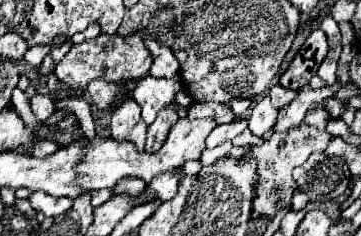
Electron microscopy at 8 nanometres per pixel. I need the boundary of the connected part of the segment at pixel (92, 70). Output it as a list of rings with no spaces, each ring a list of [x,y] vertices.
[[[99,34],[93,40],[85,40],[81,44],[73,44],[71,50],[63,56],[61,62],[55,66],[55,76],[67,84],[71,90],[85,90],[89,82],[93,80],[105,80],[105,82],[129,82],[139,80],[149,74],[149,68],[153,64],[151,52],[145,48],[143,40],[139,36],[121,38],[117,34]]]

